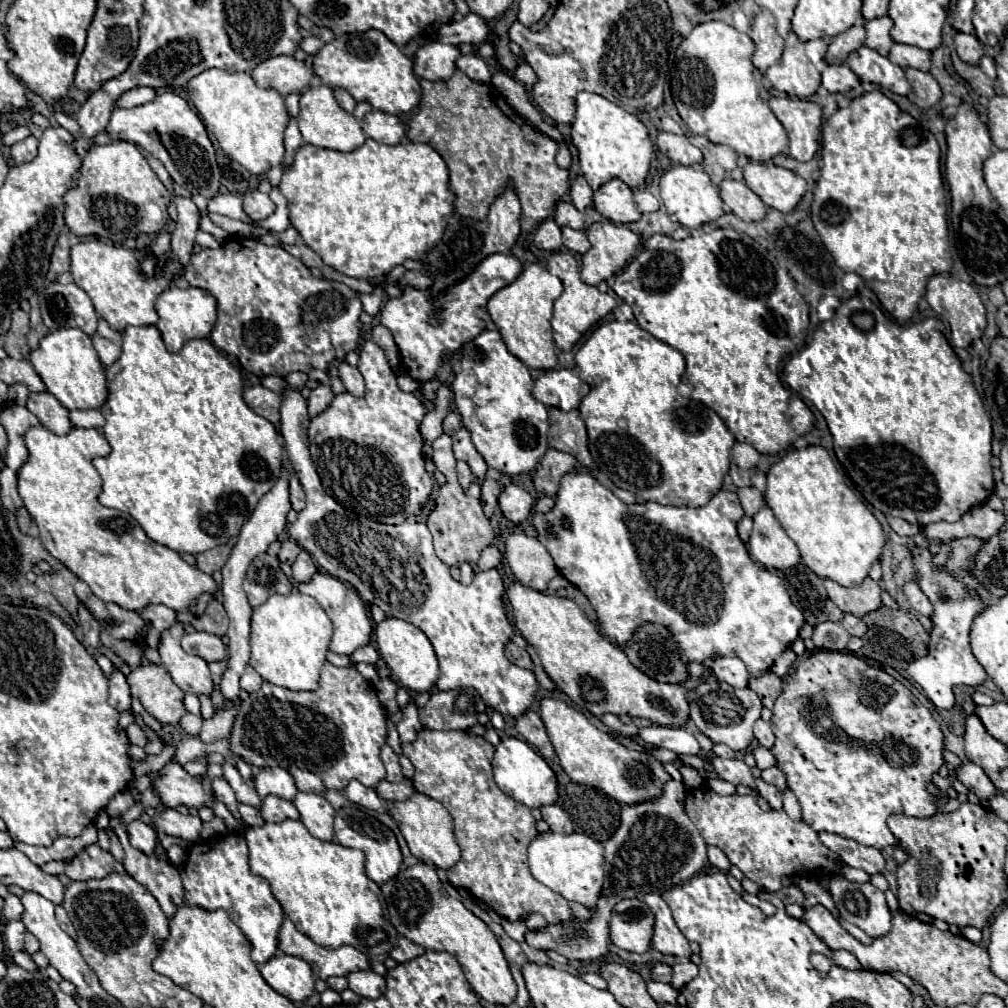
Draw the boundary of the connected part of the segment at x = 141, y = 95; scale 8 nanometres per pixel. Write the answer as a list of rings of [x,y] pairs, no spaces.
[[[139,86],[139,88],[127,90],[125,94],[121,94],[121,98],[117,98],[115,106],[117,106],[117,108],[135,108],[135,106],[141,106],[141,104],[153,100],[155,94],[157,94],[157,92],[155,92],[153,88]]]

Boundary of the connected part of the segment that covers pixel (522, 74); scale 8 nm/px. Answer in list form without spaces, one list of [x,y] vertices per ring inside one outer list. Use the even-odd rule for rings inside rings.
[[[527,62],[517,64],[517,68],[515,68],[515,72],[513,72],[513,78],[515,78],[517,82],[523,82],[523,84],[533,84],[533,82],[537,82],[537,76],[535,76],[535,72],[531,70],[531,66],[529,66]]]

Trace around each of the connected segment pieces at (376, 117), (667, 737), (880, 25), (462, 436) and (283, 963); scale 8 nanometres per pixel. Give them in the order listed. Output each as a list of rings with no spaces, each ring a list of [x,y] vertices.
[[[373,110],[363,118],[363,132],[381,144],[399,144],[405,136],[405,126],[397,116]]]
[[[647,726],[637,734],[645,744],[655,744],[665,750],[673,750],[675,754],[697,754],[699,742],[685,728],[667,728],[667,726]]]
[[[889,16],[873,18],[873,20],[867,20],[863,28],[867,32],[865,46],[873,46],[873,50],[881,50],[881,54],[889,54],[893,46],[893,40],[889,36],[889,30],[893,28],[893,20]]]
[[[465,426],[459,428],[455,432],[455,436],[453,436],[453,452],[455,452],[455,458],[457,460],[465,460],[471,466],[471,470],[473,470],[473,474],[477,478],[483,478],[485,476],[487,464],[481,458],[481,454],[475,450],[475,446],[471,442],[471,436],[469,436],[469,430]]]
[[[275,954],[271,960],[259,966],[259,972],[275,992],[283,994],[291,1002],[303,1002],[315,990],[311,966],[297,956]]]

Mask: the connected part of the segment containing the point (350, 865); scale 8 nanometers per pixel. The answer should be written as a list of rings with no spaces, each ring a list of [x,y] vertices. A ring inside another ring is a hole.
[[[237,804],[239,814],[243,822],[249,826],[245,830],[245,840],[249,846],[249,866],[253,874],[263,876],[271,884],[271,892],[281,902],[281,908],[285,910],[287,918],[297,926],[297,930],[305,936],[309,936],[313,942],[337,948],[343,944],[349,944],[357,950],[361,950],[367,956],[387,954],[397,944],[397,932],[395,928],[385,922],[383,910],[381,910],[381,890],[375,882],[371,882],[365,874],[365,854],[361,850],[345,848],[337,842],[321,842],[313,838],[303,822],[299,820],[283,820],[279,824],[267,822],[261,818],[259,810],[247,804]]]

